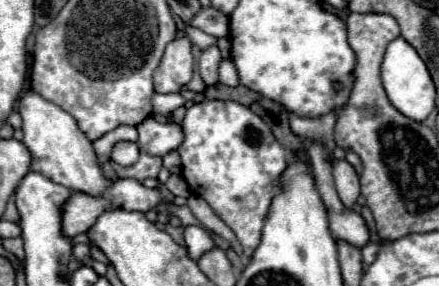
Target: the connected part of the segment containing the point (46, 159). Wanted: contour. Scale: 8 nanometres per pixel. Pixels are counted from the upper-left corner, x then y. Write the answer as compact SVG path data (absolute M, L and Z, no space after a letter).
M29 90L19 102L19 114L23 118L23 144L31 152L31 170L47 176L49 180L69 188L71 192L83 192L89 196L101 196L113 182L103 174L97 154L89 138L79 130L73 116L59 106L47 102Z

